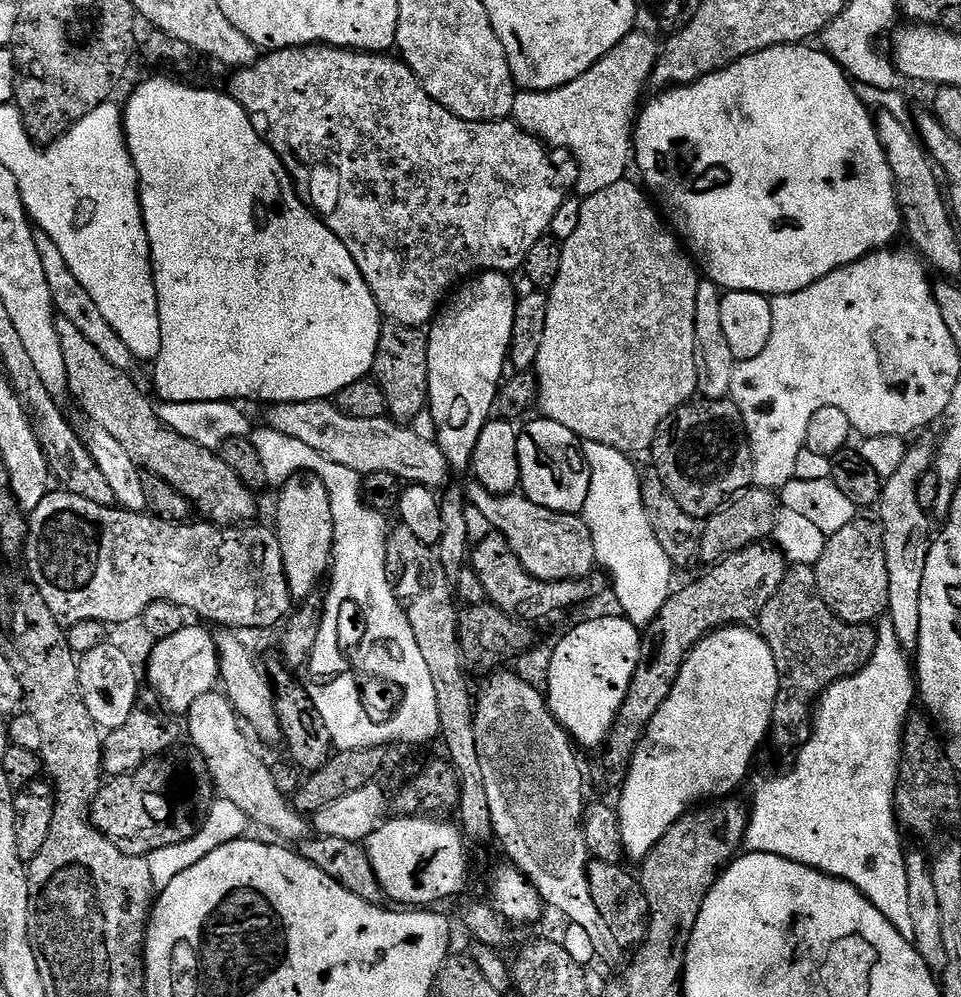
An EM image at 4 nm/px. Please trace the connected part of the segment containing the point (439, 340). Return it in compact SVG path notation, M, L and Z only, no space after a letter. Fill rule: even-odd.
M503 272L473 275L455 293L456 301L452 305L449 303L433 319L426 332L427 411L430 416L432 412L432 424L436 427L436 445L442 454L446 454L448 467L452 470L467 469L471 465L472 455L478 446L478 434L482 434L489 420L493 419L496 395L506 376L505 367L510 360L514 310L518 299L518 291L508 280L511 279Z

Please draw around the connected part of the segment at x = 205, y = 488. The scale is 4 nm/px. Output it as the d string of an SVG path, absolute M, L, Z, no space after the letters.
M57 315L56 329L58 342L62 342L62 358L66 358L71 397L84 407L95 427L112 435L144 472L158 474L158 478L170 482L197 513L204 515L201 517L205 521L221 526L240 526L257 519L257 493L222 462L220 455L163 424L157 405L148 401L147 394L131 380L131 375L112 366L69 318Z

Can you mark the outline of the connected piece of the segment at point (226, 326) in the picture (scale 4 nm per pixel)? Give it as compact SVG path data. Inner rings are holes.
M156 76L138 85L128 105L125 103L122 108L124 138L140 179L140 208L144 211L144 225L152 255L152 277L160 311L162 350L158 350L154 361L156 369L152 372L156 392L165 404L265 400L265 405L271 406L282 402L328 400L373 371L382 327L380 307L354 258L350 258L350 250L342 246L339 238L302 199L292 175L280 161L280 155L258 134L252 117L231 94L221 92L191 88L188 84Z

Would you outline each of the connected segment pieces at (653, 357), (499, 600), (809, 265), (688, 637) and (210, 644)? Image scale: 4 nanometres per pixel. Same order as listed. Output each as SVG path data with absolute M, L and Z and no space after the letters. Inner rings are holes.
M628 178L619 180L614 182L614 186L606 186L606 190L598 190L598 194L583 197L582 218L578 222L578 230L569 240L563 241L562 270L558 270L558 282L554 282L554 286L548 292L546 334L542 338L542 350L538 350L534 369L540 386L538 412L543 419L553 420L566 426L566 430L570 430L581 441L598 442L602 446L610 446L625 454L647 453L658 434L658 426L662 426L662 422L666 422L666 418L674 414L674 410L689 403L697 395L694 302L698 302L698 286L702 279L693 257L685 251L681 241L674 235L673 229L662 219L649 193L639 183L631 184L630 181L631 179Z
M495 530L486 538L475 541L470 552L470 567L478 574L478 578L482 578L484 595L491 604L525 622L540 620L563 608L576 608L587 600L598 599L610 588L610 581L604 574L584 576L580 580L535 580L522 566L506 538Z
M807 43L779 44L742 56L727 68L719 68L693 84L682 84L661 91L649 104L647 101L643 105L634 125L634 164L635 167L640 167L640 172L644 175L643 187L666 213L667 223L690 249L703 275L721 290L757 292L769 298L794 294L798 290L806 290L806 286L826 278L826 274L842 266L853 264L863 256L895 245L892 243L902 236L904 217L900 210L900 199L896 196L897 182L876 133L873 113L868 105L859 100L853 81L840 67L840 63L819 47L808 47L812 46Z
M751 544L746 546L746 550L738 550L713 563L705 576L690 581L685 588L677 587L669 596L662 610L658 610L655 618L643 629L640 661L632 675L630 690L622 702L622 710L618 710L616 715L612 735L603 749L604 768L608 771L604 780L603 803L619 805L638 742L642 742L646 726L650 726L650 718L654 718L662 702L670 698L670 690L674 690L674 682L692 647L719 628L744 626L755 621L766 602L778 594L778 586L782 586L789 567L789 561L776 544Z
M185 623L178 634L155 641L151 645L152 657L148 660L148 680L153 690L170 711L180 714L187 714L190 706L194 706L202 694L213 691L220 679L220 652L216 649L216 637L211 631L207 632L207 627L196 624Z

